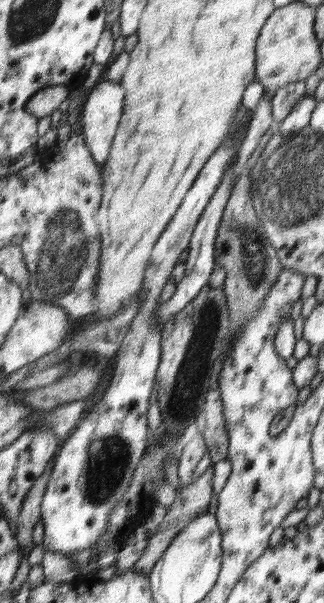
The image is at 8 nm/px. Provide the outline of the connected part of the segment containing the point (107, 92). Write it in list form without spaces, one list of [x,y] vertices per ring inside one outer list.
[[[104,76],[99,79],[96,85],[84,98],[81,110],[75,116],[81,120],[86,145],[95,158],[98,165],[104,165],[110,147],[118,131],[119,120],[123,115],[125,91],[119,81],[108,81]]]

